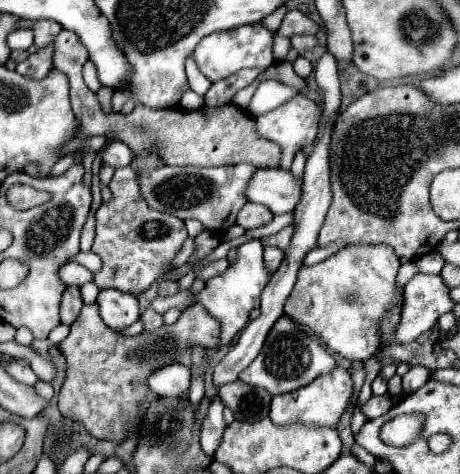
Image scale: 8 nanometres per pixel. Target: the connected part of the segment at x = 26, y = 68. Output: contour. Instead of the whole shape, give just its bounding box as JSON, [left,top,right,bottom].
[17,42,55,80]

